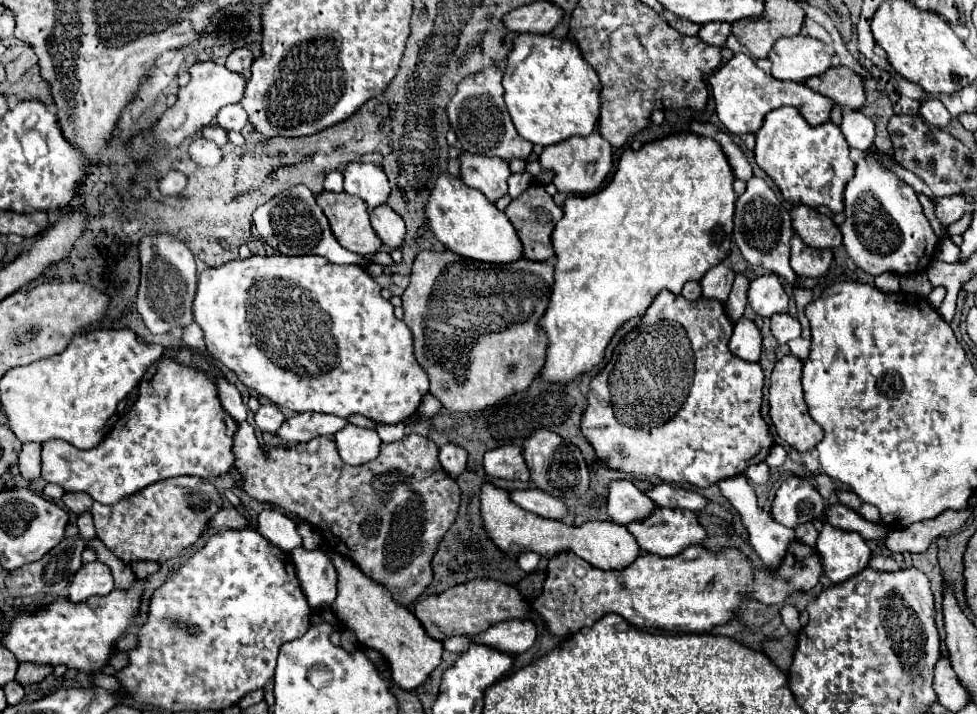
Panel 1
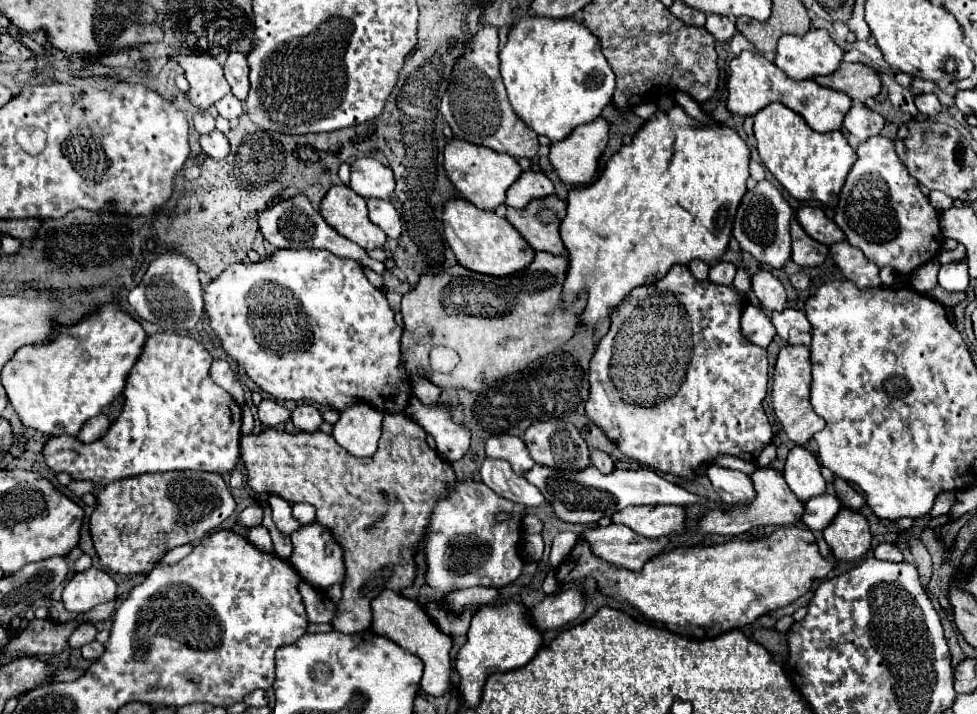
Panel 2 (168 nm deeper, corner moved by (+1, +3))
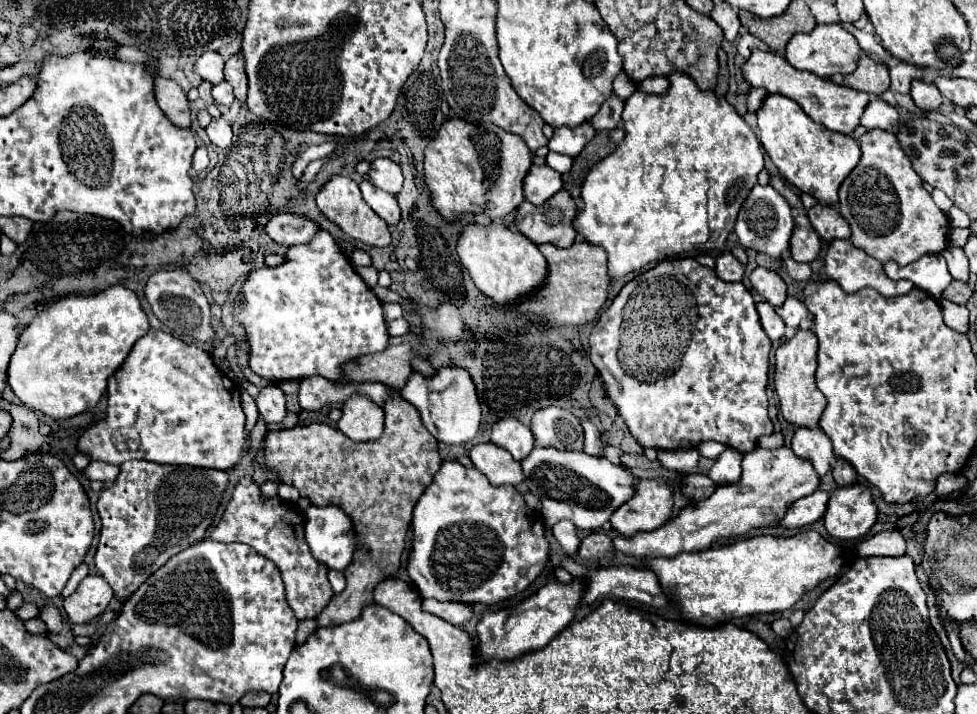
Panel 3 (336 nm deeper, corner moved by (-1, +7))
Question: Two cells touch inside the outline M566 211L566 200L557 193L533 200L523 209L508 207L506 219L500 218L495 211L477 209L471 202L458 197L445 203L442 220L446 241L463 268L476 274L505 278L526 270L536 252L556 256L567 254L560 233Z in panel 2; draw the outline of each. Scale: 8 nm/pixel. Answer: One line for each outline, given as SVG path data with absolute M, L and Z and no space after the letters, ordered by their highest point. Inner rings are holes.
M557 193L531 201L523 209L507 208L507 221L525 238L536 252L556 256L566 253L560 225L567 211L566 200Z
M458 197L445 203L442 220L446 241L457 262L466 270L490 277L505 278L526 270L533 262L535 250L507 219L500 218L495 211L477 209L471 202Z

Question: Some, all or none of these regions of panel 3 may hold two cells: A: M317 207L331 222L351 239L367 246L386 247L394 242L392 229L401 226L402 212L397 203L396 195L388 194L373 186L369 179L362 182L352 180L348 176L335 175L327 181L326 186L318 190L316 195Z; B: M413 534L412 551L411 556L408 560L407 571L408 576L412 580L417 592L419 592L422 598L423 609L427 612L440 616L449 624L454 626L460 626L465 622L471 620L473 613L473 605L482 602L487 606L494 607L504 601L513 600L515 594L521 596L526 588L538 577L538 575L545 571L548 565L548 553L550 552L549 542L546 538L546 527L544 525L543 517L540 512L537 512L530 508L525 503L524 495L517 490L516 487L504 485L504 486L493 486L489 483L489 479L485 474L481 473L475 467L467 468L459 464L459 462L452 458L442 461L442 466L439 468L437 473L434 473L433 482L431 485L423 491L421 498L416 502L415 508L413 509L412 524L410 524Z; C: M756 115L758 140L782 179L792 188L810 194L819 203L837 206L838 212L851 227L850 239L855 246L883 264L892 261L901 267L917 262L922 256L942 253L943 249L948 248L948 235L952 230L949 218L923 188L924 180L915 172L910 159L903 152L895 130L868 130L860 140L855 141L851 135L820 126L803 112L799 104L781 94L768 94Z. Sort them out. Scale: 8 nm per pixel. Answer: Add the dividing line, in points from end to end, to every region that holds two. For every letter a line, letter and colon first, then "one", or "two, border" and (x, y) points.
A: two, border (358, 184), (363, 201), (392, 228)
B: two, border (422, 599), (436, 597), (443, 600), (468, 601), (474, 604)
C: two, border (858, 141), (860, 158), (842, 180), (838, 188), (837, 205)

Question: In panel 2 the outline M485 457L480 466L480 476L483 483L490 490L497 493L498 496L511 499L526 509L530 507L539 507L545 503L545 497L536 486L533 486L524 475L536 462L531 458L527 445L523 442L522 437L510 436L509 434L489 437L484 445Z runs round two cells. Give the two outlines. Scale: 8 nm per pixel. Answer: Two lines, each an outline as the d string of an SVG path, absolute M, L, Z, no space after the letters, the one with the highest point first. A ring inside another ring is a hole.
M509 434L489 437L484 445L484 453L488 458L503 459L509 462L513 472L519 476L524 476L536 464L522 437Z
M484 457L480 466L480 476L483 483L498 496L511 499L526 509L539 507L545 503L545 497L536 486L527 481L524 476L513 472L509 462L503 459Z

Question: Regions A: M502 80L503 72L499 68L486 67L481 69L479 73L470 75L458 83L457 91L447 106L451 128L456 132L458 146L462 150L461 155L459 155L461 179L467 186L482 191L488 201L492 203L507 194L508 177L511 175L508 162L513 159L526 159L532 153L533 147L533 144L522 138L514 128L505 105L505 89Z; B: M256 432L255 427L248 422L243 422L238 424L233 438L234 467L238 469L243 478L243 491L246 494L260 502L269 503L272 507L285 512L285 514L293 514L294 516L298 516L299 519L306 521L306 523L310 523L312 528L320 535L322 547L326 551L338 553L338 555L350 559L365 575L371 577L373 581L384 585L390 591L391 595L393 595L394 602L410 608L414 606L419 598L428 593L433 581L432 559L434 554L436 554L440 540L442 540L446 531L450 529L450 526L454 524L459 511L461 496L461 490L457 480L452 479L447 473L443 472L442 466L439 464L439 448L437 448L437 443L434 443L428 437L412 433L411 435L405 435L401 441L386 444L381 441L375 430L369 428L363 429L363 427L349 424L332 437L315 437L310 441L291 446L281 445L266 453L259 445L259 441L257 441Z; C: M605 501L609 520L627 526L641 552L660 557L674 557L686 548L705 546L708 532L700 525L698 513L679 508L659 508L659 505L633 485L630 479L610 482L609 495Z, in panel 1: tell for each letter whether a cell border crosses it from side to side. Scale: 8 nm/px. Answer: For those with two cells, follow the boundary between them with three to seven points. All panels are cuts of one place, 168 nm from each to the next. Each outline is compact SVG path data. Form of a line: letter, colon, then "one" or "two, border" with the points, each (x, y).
A: two, border (462, 151), (482, 154), (484, 156), (497, 156), (507, 162)
B: two, border (332, 436), (338, 455), (353, 465), (372, 460), (383, 443)
C: two, border (659, 508), (649, 517), (641, 521), (630, 522), (627, 526)

